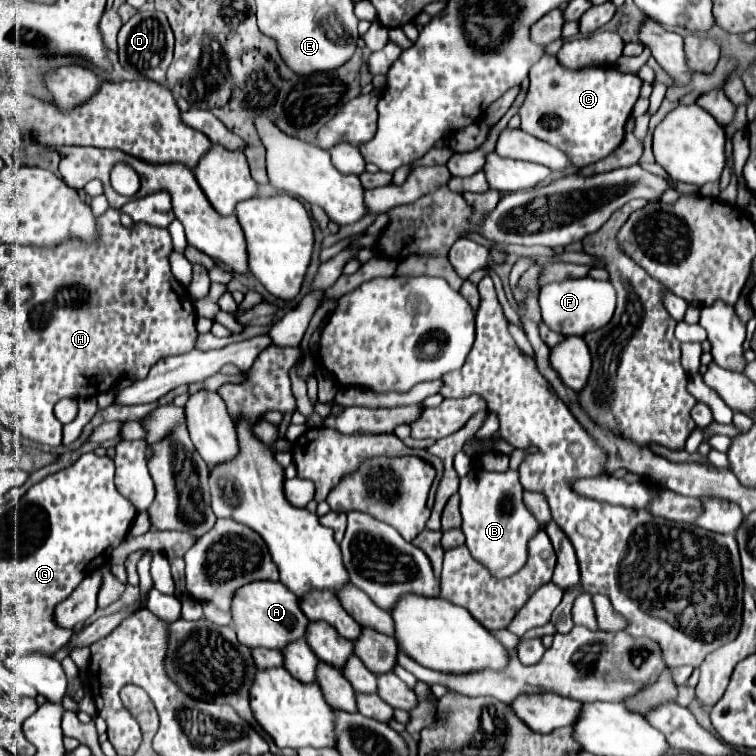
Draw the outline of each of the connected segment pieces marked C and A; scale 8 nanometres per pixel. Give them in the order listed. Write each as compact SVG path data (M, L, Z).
M543 56L531 68L529 80L531 80L529 92L525 96L525 102L519 108L523 132L557 146L559 150L563 150L571 158L573 166L577 166L577 168L583 168L587 164L595 164L597 160L603 160L615 148L619 148L619 144L625 138L625 124L631 116L631 110L633 110L633 106L639 98L639 90L641 90L641 78L637 74L619 72L611 64L583 66L577 70L571 70L571 68L565 68L557 60L557 56Z
M259 580L239 588L233 600L231 614L239 642L249 648L283 650L291 642L297 642L299 638L307 638L309 620L301 612L299 598L293 592L289 592L281 582Z

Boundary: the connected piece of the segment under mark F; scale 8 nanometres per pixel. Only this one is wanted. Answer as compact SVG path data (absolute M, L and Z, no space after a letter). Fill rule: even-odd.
M589 276L569 278L569 280L545 284L539 294L539 304L541 304L543 322L553 332L559 332L563 336L583 336L591 330L603 328L611 320L617 304L617 294L611 282L595 280Z

